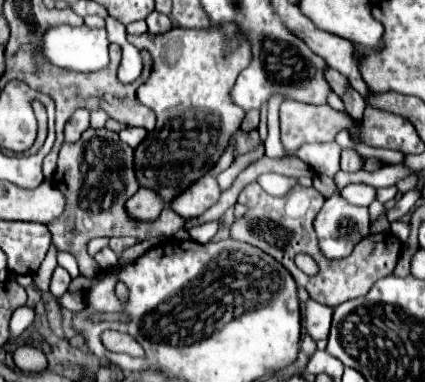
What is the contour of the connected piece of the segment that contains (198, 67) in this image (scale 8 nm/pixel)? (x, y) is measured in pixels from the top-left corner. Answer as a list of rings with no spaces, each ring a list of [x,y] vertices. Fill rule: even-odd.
[[[174,28],[166,32],[164,36],[152,38],[150,34],[142,36],[128,36],[132,44],[144,46],[152,58],[154,68],[146,84],[142,84],[136,92],[138,100],[152,108],[156,114],[160,112],[184,112],[186,108],[202,110],[204,114],[214,114],[220,118],[222,134],[228,140],[234,132],[238,132],[238,126],[244,118],[244,112],[238,106],[232,106],[230,90],[244,66],[248,66],[248,46],[240,46],[232,58],[224,58],[224,38],[216,34],[216,30],[186,30],[186,28]]]

